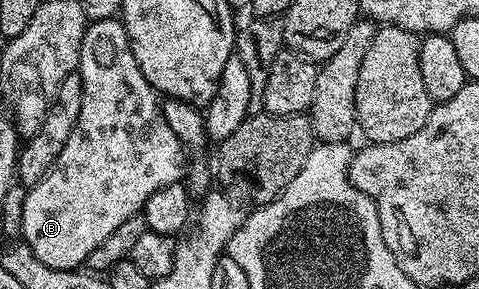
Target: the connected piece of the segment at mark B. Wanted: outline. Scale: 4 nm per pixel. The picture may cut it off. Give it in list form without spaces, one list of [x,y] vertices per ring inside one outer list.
[[[119,18],[94,19],[89,22],[86,33],[82,37],[78,70],[82,77],[82,113],[78,113],[78,125],[74,125],[74,133],[70,133],[70,141],[66,141],[62,153],[58,153],[58,161],[54,161],[54,169],[50,169],[50,173],[46,177],[42,177],[42,181],[38,181],[38,185],[27,188],[28,196],[22,205],[22,225],[20,226],[20,235],[23,242],[28,244],[38,261],[42,261],[51,269],[72,271],[77,270],[81,265],[87,264],[90,253],[94,253],[94,249],[98,249],[98,245],[102,245],[102,241],[106,241],[106,237],[110,237],[110,233],[114,233],[114,229],[118,229],[118,225],[122,225],[122,221],[141,214],[150,193],[154,193],[154,189],[162,189],[162,185],[181,182],[186,171],[186,163],[184,167],[186,149],[178,141],[178,137],[169,132],[168,126],[164,123],[157,96],[143,86],[140,86],[141,88],[136,87],[136,82],[139,84],[142,76],[140,70],[136,67],[128,34]]]

